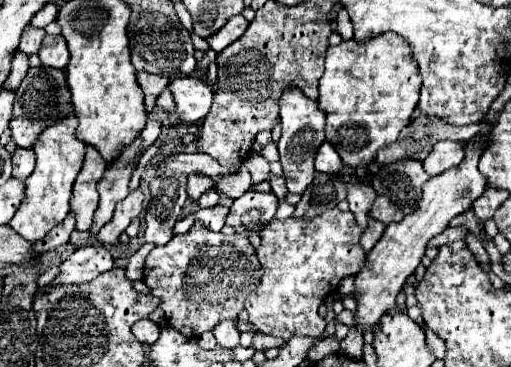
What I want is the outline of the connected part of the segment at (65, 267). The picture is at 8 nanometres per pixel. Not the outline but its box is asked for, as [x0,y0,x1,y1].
[52,245,114,285]

